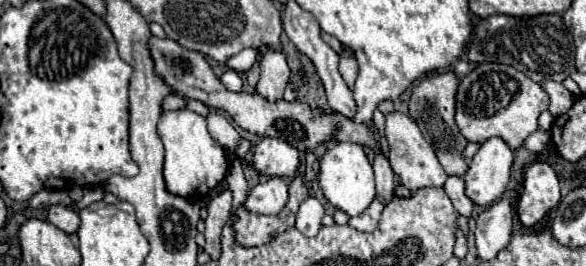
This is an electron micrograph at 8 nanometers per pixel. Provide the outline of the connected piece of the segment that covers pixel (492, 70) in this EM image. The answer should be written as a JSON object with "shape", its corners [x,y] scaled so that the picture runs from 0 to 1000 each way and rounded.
{"shape":[[[819,241],[782,323],[778,459],[802,534],[826,534],[853,511],[874,564],[918,489],[922,421],[935,414],[935,353],[898,278],[863,241]]]}

